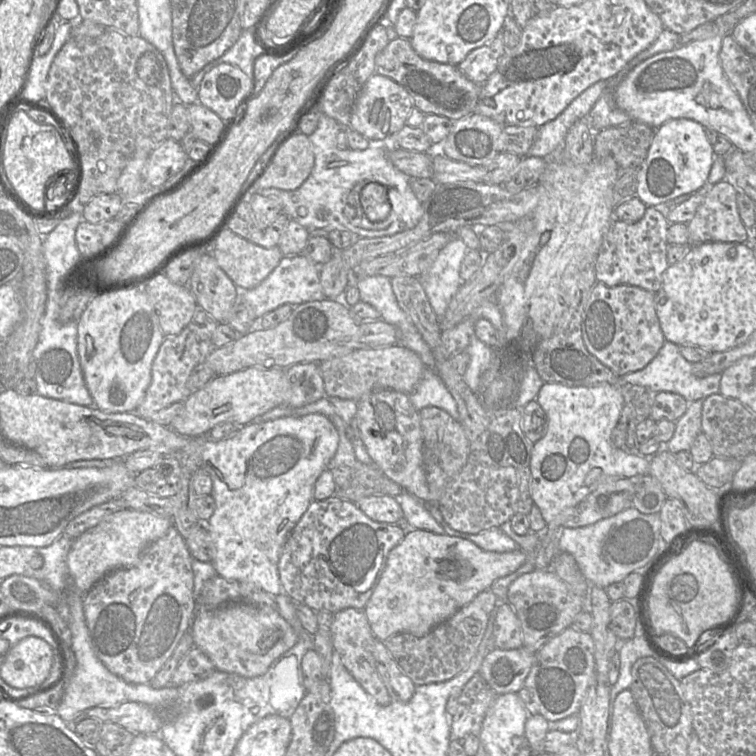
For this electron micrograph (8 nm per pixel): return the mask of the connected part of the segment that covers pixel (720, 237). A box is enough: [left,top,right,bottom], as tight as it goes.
[687,180,747,246]

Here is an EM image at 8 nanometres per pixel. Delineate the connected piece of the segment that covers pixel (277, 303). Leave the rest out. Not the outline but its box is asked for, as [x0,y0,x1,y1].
[239,254,322,319]

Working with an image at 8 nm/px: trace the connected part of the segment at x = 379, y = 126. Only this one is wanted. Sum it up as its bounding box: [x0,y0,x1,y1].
[350,73,413,141]

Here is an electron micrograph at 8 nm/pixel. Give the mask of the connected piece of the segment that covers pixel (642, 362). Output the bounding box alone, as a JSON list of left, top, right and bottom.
[582,282,666,376]

